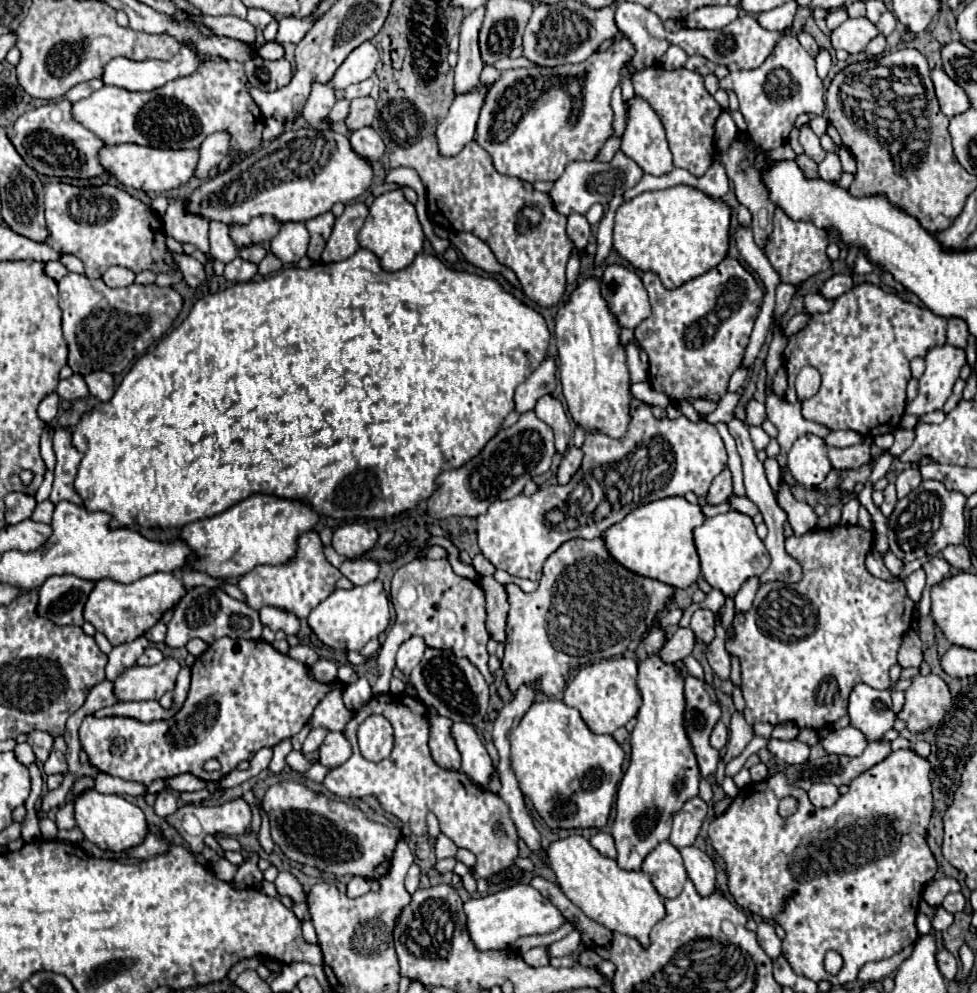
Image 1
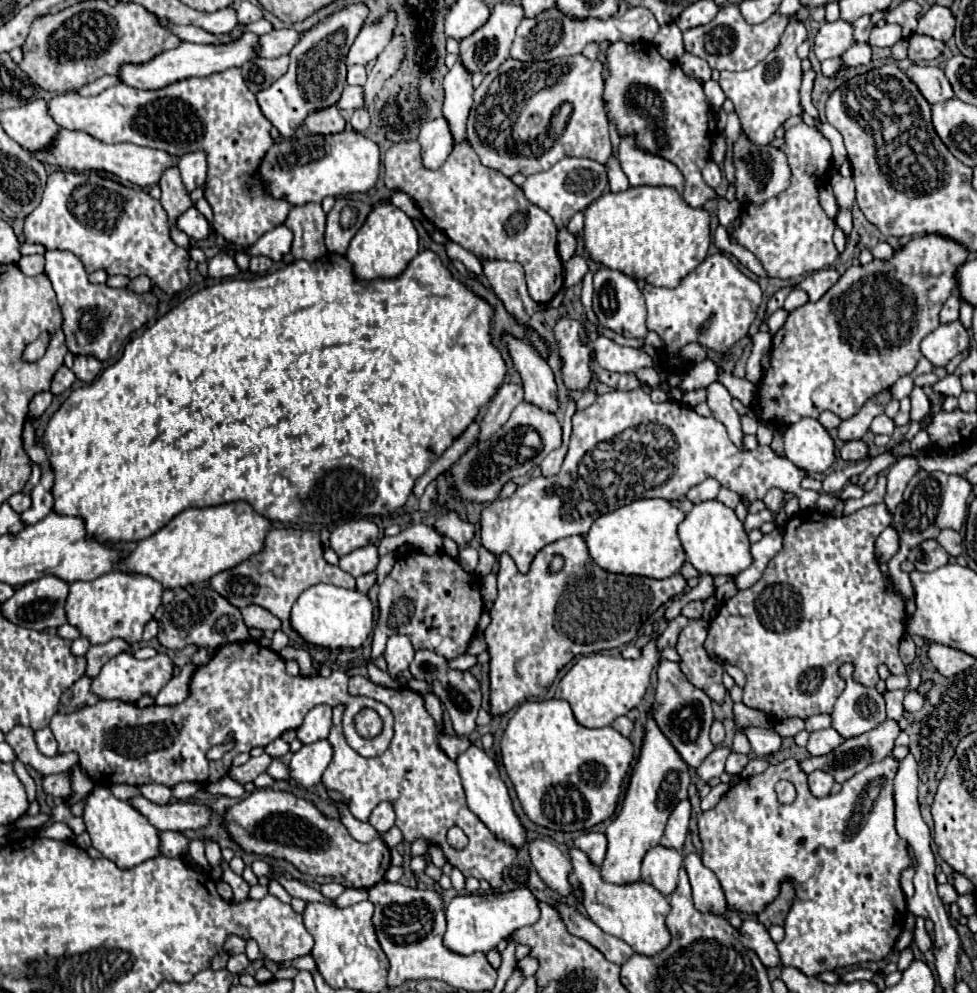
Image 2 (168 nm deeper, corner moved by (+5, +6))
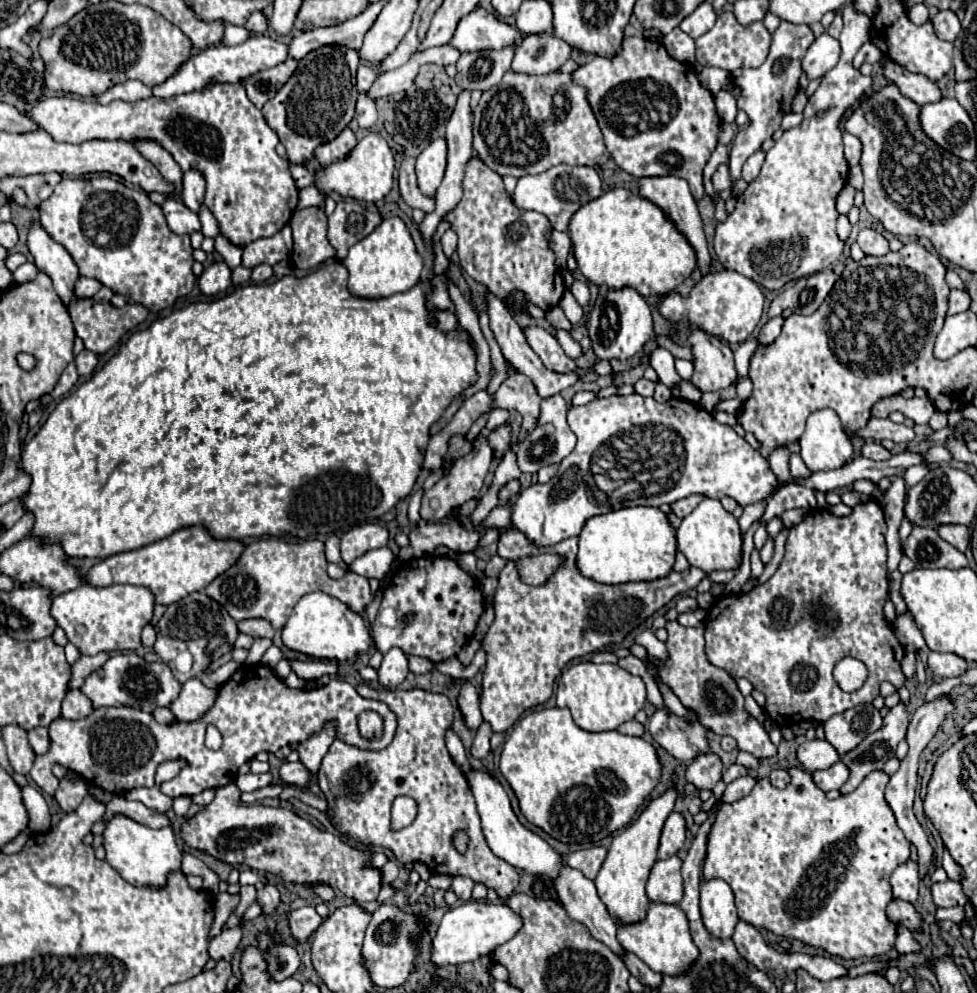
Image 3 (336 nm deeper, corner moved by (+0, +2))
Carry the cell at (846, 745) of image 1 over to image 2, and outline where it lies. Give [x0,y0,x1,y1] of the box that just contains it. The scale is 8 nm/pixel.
[806,728,844,756]

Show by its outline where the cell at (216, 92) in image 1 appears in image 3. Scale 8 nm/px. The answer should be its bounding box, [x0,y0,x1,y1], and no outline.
[27,82,299,246]

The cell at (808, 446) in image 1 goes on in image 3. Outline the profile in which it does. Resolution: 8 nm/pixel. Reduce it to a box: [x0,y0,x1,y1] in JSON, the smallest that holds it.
[799,410,853,472]

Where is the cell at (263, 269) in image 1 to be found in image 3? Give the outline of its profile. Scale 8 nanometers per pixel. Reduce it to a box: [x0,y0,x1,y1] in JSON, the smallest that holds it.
[251,264,273,282]

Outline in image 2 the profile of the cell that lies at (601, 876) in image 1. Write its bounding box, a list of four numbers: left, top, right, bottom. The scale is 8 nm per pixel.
[568,848,672,956]

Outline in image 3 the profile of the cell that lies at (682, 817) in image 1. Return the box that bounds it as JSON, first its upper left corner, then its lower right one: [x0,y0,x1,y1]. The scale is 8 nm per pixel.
[659,812,685,858]

